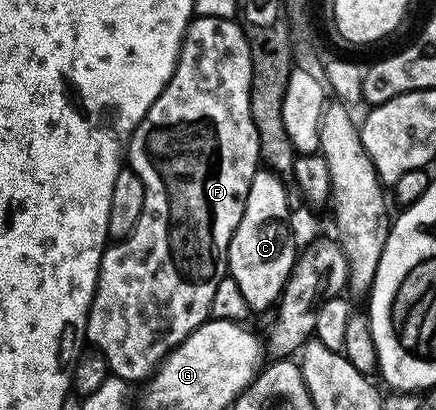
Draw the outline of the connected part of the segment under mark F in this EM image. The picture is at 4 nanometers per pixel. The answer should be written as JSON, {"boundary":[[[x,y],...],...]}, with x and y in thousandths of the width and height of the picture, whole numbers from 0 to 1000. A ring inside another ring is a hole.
{"boundary":[[[454,39],[440,44],[438,59],[415,110],[415,129],[406,149],[406,168],[397,168],[397,188],[388,188],[388,207],[369,217],[369,237],[342,256],[342,276],[314,305],[291,349],[289,395],[303,417],[323,432],[323,451],[333,451],[333,500],[323,510],[323,529],[314,529],[314,549],[280,590],[264,588],[248,600],[236,617],[227,683],[218,722],[204,754],[200,776],[197,834],[209,837],[220,859],[236,868],[245,885],[245,902],[257,917],[273,924],[321,924],[335,929],[353,915],[374,876],[443,802],[452,802],[484,768],[489,744],[489,715],[507,685],[523,678],[521,620],[525,617],[525,588],[544,559],[544,539],[553,539],[553,520],[562,520],[562,480],[571,480],[571,451],[580,441],[587,417],[596,415],[594,337],[589,315],[580,305],[580,276],[576,273],[576,190],[580,188],[580,149],[571,129],[571,100],[562,90],[555,63],[537,44],[509,46],[507,41]]]}

